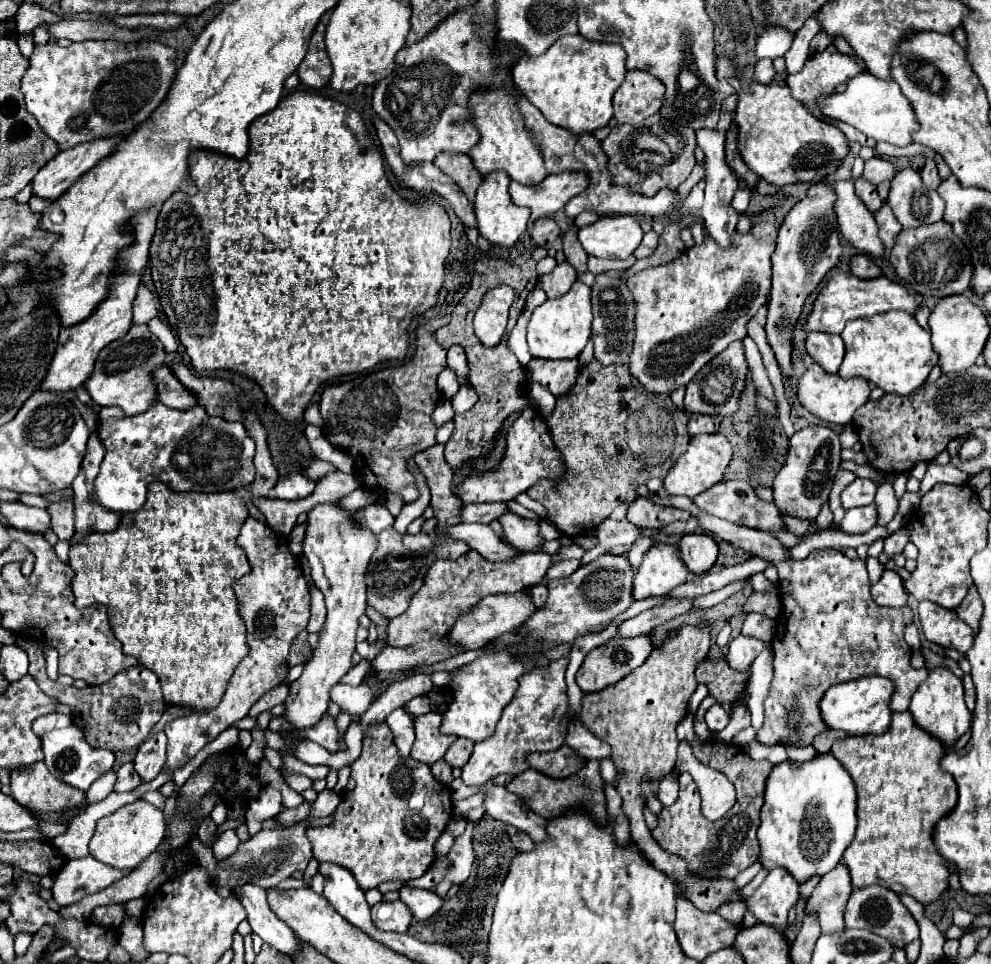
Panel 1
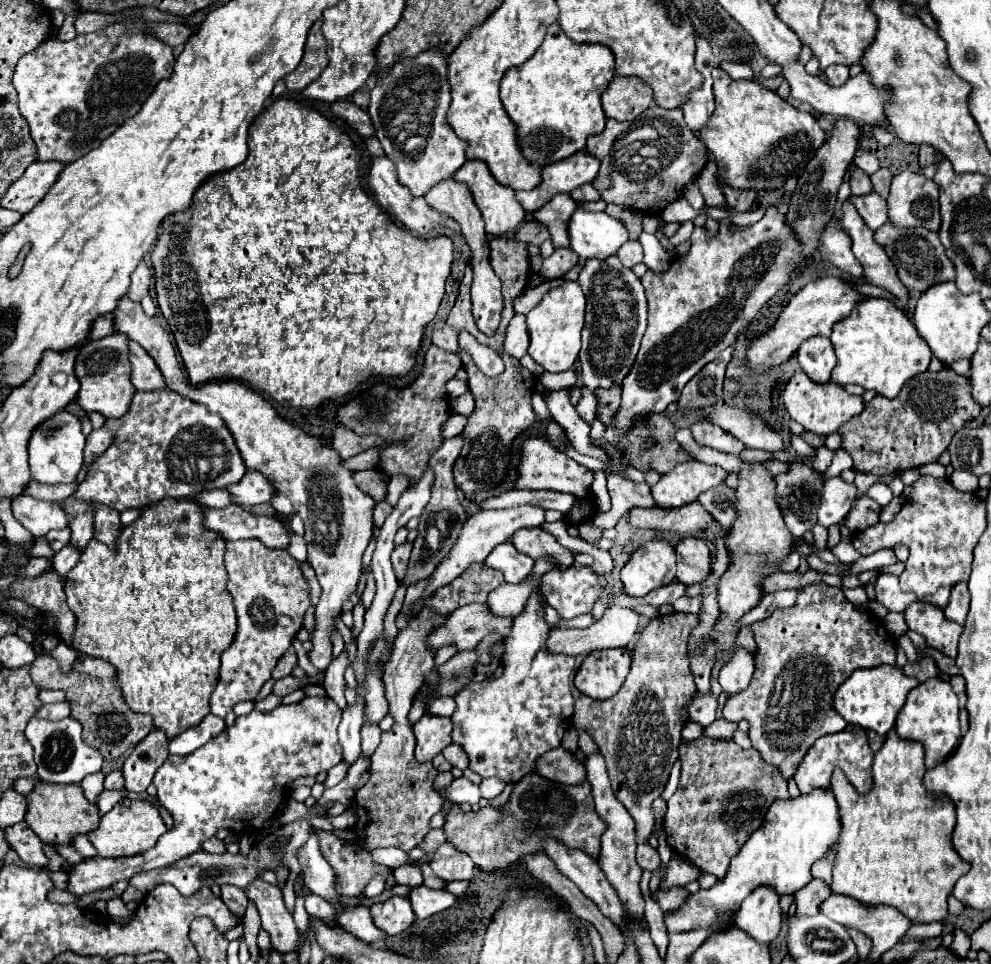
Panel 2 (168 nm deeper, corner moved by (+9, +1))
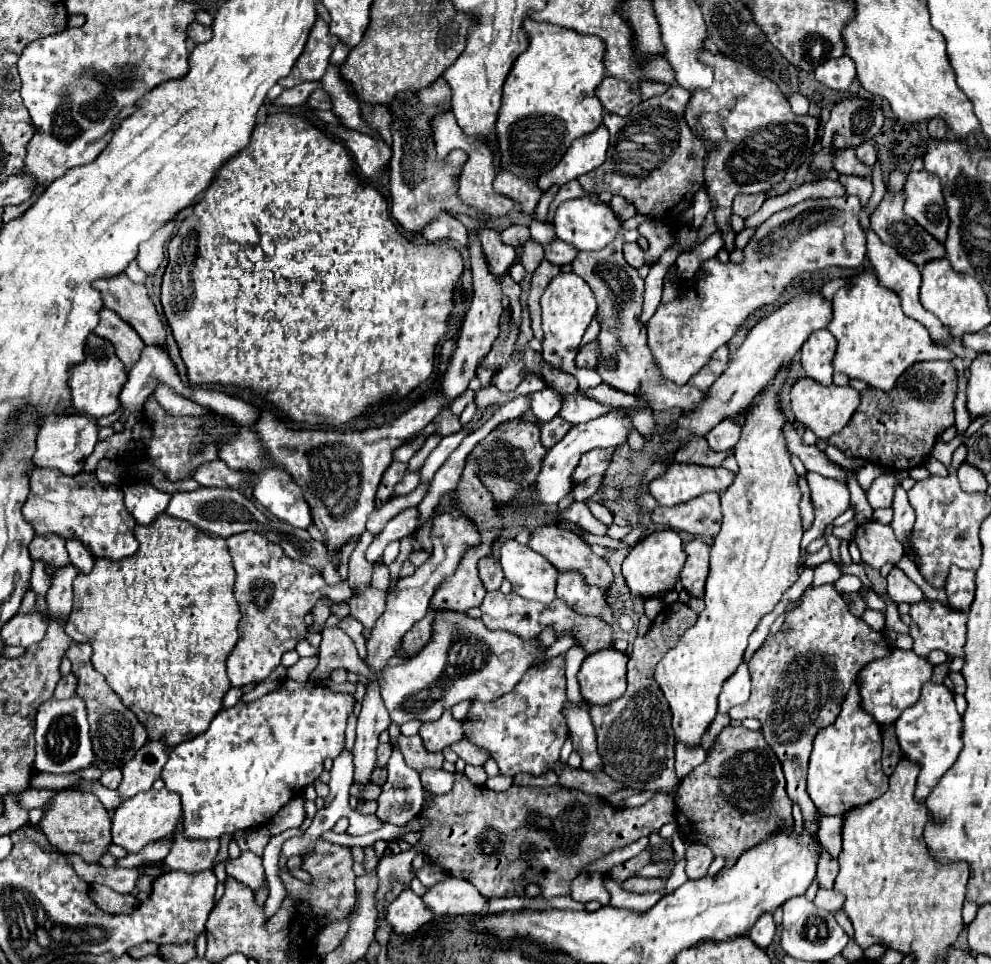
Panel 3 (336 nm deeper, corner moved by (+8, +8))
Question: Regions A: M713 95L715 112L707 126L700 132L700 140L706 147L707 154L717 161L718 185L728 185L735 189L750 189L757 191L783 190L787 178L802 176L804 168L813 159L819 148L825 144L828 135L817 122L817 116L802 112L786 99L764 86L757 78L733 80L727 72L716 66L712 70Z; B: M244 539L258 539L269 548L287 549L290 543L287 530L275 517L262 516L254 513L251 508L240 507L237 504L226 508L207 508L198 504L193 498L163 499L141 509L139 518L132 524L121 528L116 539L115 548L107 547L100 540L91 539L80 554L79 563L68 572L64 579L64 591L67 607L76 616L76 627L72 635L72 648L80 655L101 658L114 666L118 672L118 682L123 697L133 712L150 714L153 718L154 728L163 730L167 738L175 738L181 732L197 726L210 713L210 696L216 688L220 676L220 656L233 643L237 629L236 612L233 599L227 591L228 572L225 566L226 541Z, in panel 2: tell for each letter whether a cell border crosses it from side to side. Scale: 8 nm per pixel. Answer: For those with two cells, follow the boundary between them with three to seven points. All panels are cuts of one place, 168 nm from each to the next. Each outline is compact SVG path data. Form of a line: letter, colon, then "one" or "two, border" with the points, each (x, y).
A: one
B: two, border (204, 509), (203, 524), (209, 529), (218, 532), (226, 540)

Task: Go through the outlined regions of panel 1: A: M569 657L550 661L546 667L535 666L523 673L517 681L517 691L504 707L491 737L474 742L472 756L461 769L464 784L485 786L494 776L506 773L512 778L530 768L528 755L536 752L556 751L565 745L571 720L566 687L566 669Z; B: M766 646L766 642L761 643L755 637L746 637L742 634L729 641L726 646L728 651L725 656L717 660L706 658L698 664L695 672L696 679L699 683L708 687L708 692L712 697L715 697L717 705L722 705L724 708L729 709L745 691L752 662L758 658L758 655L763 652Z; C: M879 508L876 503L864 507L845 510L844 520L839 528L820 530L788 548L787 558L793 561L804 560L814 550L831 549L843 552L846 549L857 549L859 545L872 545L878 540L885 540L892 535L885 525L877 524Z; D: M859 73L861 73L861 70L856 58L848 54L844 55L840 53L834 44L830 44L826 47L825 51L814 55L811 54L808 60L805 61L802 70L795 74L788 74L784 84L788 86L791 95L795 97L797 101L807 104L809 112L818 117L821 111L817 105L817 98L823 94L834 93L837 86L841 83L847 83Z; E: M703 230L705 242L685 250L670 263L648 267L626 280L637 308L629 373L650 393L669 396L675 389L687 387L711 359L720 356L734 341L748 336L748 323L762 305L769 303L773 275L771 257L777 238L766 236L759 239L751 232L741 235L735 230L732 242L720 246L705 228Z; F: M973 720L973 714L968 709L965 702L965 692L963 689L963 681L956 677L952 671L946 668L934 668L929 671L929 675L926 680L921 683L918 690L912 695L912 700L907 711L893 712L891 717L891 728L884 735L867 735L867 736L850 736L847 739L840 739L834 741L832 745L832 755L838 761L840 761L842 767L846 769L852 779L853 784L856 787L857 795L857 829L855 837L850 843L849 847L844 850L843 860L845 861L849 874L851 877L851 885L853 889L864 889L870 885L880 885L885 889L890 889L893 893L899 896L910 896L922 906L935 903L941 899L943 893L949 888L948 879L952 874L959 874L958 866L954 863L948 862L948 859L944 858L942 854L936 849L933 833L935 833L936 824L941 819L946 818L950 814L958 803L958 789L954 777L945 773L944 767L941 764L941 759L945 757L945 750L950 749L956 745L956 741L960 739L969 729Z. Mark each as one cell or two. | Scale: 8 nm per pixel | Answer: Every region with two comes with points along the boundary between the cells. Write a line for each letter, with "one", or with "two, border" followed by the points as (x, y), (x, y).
A: one
B: two, border (725, 656), (724, 660), (731, 668), (736, 671), (749, 672)
C: two, border (876, 524), (861, 533), (849, 533), (839, 528)
D: one
E: one
F: two, border (907, 709), (911, 719), (921, 729), (931, 734), (944, 750)

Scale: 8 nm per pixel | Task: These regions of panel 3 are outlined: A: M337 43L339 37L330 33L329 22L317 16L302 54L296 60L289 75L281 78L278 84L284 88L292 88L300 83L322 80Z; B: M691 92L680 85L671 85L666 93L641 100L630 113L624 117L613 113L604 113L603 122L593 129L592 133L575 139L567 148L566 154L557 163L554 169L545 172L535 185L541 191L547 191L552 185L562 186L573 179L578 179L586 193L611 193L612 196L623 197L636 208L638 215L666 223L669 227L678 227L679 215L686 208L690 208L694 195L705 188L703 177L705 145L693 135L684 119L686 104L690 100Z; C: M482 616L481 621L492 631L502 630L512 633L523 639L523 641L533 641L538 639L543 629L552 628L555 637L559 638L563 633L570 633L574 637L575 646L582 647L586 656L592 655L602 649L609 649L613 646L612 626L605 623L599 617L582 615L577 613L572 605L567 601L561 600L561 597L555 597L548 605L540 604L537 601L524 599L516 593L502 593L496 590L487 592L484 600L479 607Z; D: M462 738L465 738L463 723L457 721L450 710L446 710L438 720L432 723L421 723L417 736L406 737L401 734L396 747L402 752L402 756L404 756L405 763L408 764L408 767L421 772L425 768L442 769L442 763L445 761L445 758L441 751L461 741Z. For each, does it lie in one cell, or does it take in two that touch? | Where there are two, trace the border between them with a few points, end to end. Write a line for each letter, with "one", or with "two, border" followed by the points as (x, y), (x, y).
A: one
B: two, border (602, 122), (608, 131), (606, 156), (590, 172), (586, 172), (577, 178)
C: one
D: two, border (418, 734), (423, 745), (429, 751), (440, 752)

